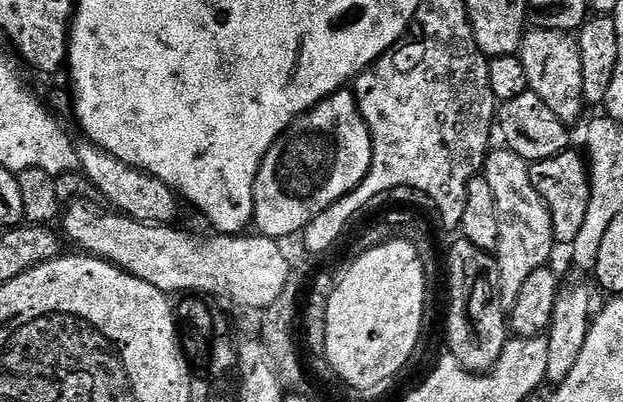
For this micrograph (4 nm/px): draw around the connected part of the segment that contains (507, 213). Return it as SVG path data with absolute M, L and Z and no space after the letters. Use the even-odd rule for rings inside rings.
M506 146L496 147L487 157L485 175L493 186L493 198L497 198L497 210L501 222L501 238L497 249L499 273L503 283L503 295L513 302L519 296L521 286L533 270L548 267L551 251L557 248L551 211L541 198L531 177L531 164L525 157L512 152Z

